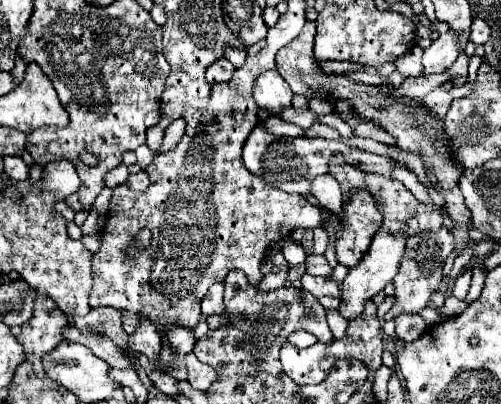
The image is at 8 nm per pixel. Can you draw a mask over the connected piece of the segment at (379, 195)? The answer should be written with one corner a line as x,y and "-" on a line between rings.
341,154
333,156
329,174
335,176
337,182
341,184
343,198
349,198
349,192
355,186
367,188
379,202
379,210
383,214
383,228
387,228
391,232
407,230
409,236
411,236
411,234
417,234
421,230
439,230
441,228
441,220
443,220
441,218
441,208
439,206
425,206
425,204
417,202
415,196
397,180
389,180
389,178
383,178
383,176
377,176
377,174
367,174
367,172
361,172
357,168
349,166
349,164
343,164
343,156

